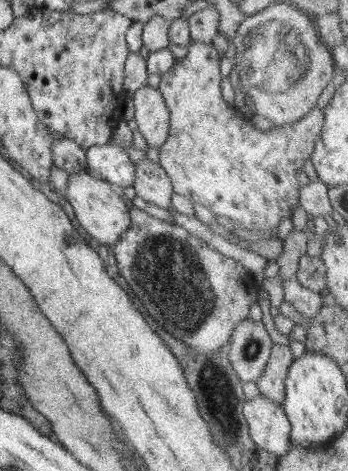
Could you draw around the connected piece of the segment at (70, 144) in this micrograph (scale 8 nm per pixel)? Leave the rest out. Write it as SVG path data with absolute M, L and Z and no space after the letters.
M61 137L55 139L51 145L54 165L64 169L68 174L87 171L87 156L85 150L73 141Z

